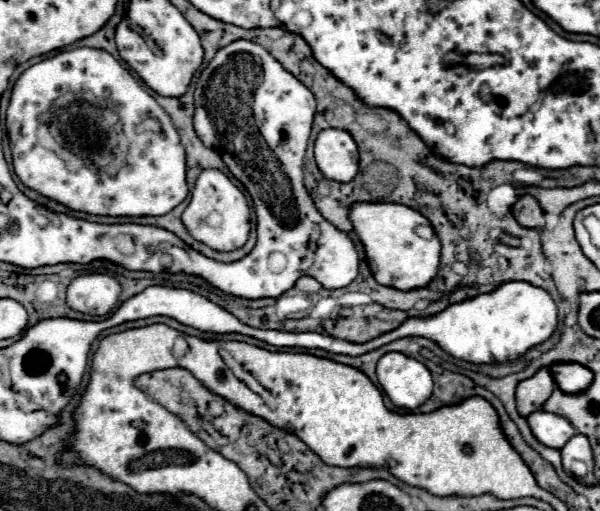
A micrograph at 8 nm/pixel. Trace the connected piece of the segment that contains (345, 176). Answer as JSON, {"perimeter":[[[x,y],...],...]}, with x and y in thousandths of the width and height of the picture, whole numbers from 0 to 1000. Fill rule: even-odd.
{"perimeter":[[[537,254],[523,282],[523,305],[533,337],[550,352],[583,356],[597,341],[597,286],[577,254]]]}

